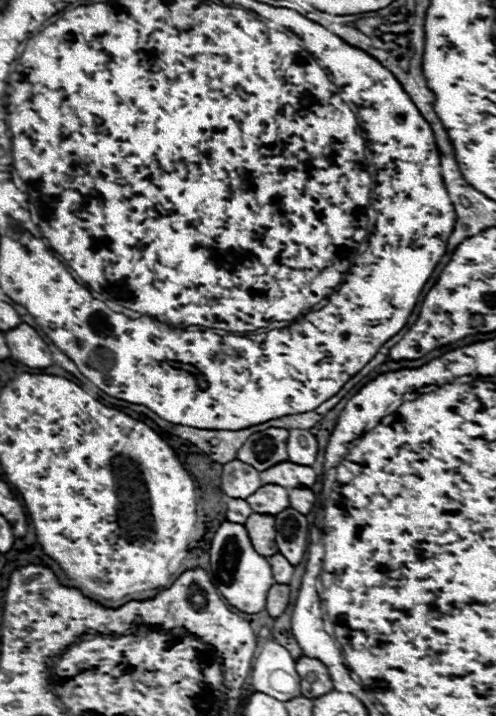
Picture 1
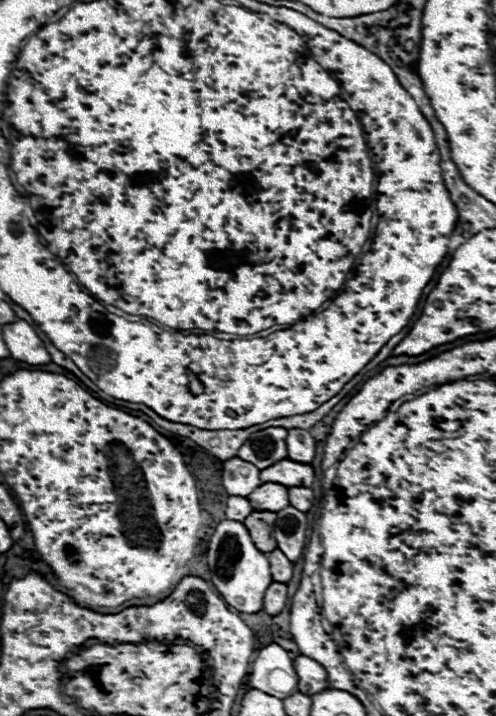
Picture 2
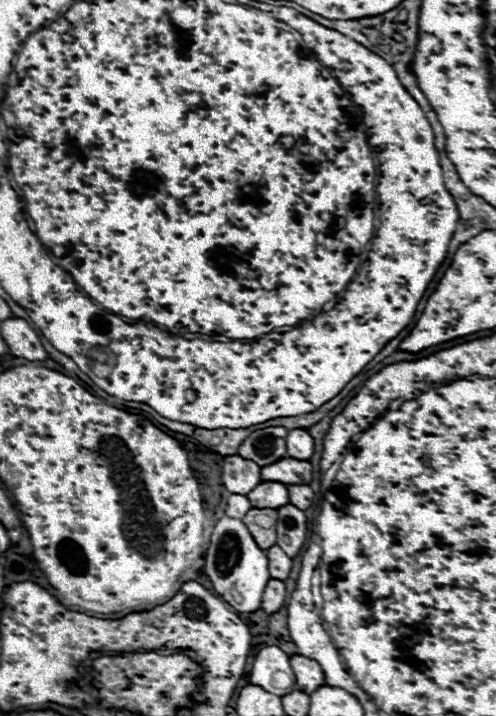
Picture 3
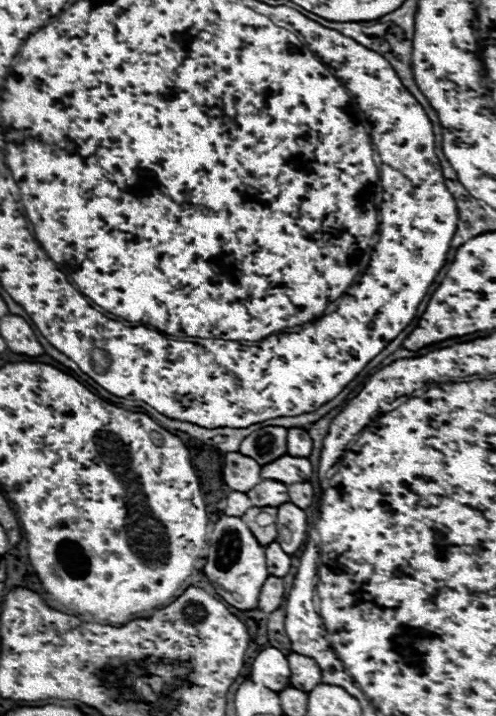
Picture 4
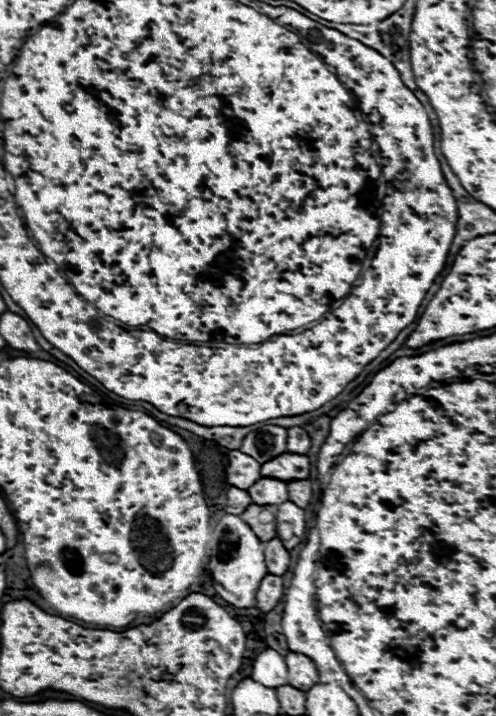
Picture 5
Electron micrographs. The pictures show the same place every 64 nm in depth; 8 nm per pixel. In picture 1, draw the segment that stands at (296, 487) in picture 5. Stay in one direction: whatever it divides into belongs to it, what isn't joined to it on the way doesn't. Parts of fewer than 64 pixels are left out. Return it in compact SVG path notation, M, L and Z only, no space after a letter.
M290 488L288 490L290 494L290 506L294 506L294 510L302 512L302 514L308 514L314 506L314 492L310 488Z

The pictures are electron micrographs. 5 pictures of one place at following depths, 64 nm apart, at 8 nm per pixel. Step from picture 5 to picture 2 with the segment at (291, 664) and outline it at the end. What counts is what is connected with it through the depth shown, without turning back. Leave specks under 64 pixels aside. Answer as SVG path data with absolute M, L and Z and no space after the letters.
M306 656L294 658L294 670L298 672L298 692L312 696L312 694L318 694L328 688L326 686L328 674L326 674L324 666L314 662L312 658L306 658Z

